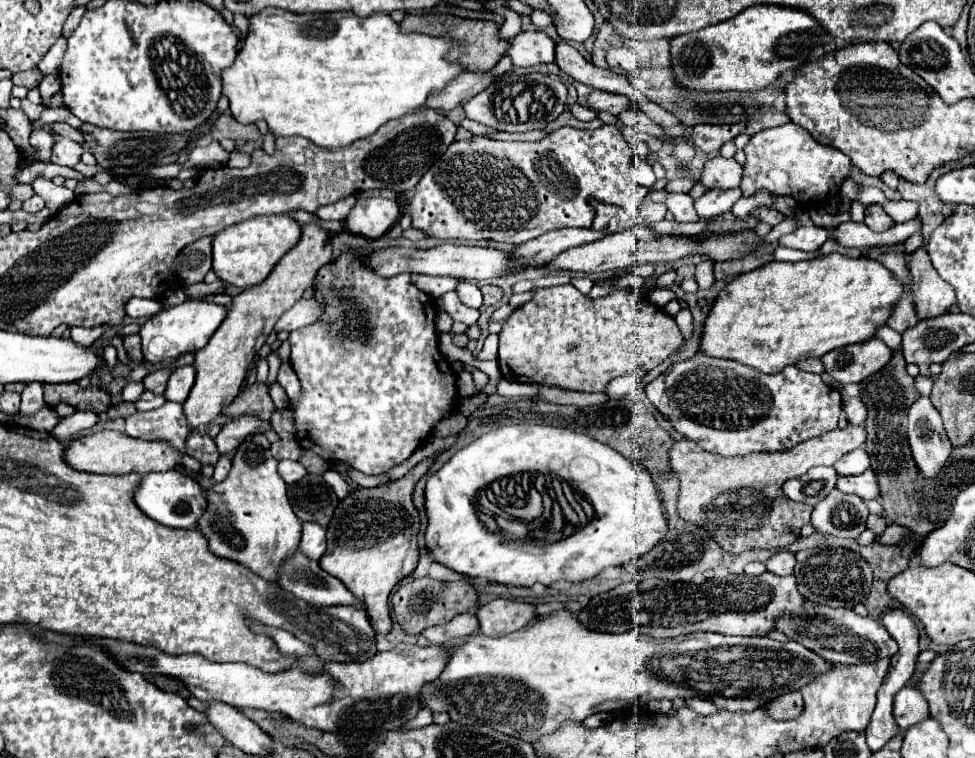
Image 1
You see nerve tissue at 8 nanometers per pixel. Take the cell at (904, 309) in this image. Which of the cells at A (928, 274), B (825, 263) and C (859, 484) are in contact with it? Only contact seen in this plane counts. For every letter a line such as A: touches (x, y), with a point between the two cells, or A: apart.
A: touches (913, 304)
B: touches (895, 306)
C: apart

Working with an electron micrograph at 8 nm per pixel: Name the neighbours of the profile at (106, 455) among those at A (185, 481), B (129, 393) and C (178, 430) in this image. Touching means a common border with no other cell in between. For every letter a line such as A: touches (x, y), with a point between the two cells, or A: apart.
A: touches (162, 471)
B: apart
C: touches (159, 441)

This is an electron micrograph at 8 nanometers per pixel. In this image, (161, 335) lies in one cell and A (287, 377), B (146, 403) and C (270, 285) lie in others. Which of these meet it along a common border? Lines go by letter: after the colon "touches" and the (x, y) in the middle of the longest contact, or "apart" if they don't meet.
A: apart
B: apart
C: touches (213, 334)

